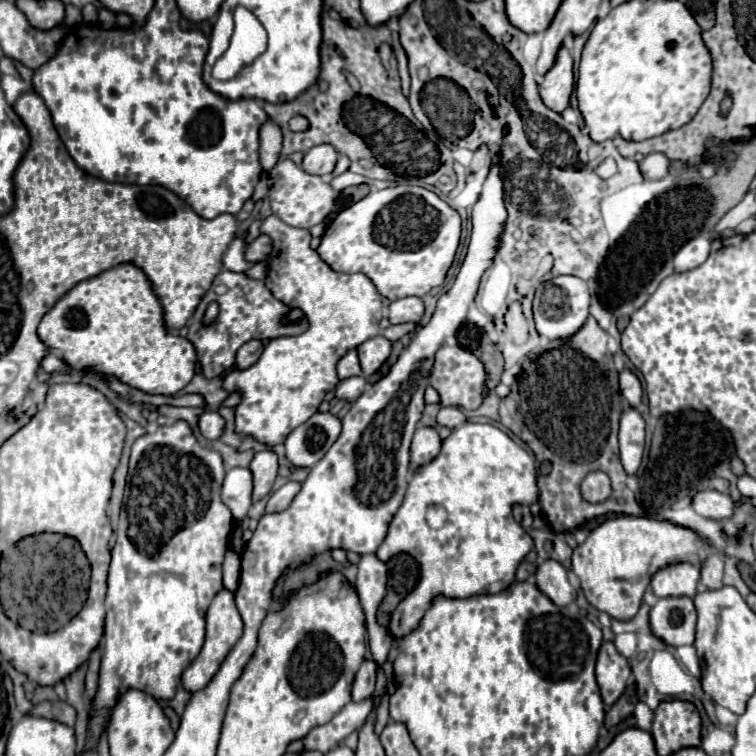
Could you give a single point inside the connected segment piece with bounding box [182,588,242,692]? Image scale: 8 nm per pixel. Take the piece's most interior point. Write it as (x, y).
(223, 627)

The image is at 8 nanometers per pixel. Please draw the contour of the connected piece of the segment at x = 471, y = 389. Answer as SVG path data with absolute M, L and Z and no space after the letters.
M442 346L436 352L436 362L432 368L430 384L438 390L438 394L442 398L442 406L460 406L466 410L476 410L484 398L482 396L484 378L486 378L484 366L472 352L466 352L458 346Z

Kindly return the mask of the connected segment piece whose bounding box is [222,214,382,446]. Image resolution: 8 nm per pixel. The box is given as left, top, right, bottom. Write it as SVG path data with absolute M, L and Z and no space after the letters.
M268 216L262 226L262 234L270 234L272 238L272 254L270 254L270 274L266 278L266 284L272 288L272 294L290 306L298 306L304 310L308 318L308 330L300 336L284 336L284 338L272 338L262 356L256 364L252 364L246 370L232 370L226 374L230 382L224 382L226 392L242 392L242 402L236 406L236 430L242 434L250 434L256 440L274 446L284 442L284 438L304 424L320 406L328 390L334 390L338 384L336 374L336 362L340 356L344 356L348 350L358 348L362 342L374 338L380 334L380 320L382 320L382 296L372 284L370 278L364 274L342 274L334 272L316 250L310 248L310 232L304 228L294 228L284 224L278 216Z

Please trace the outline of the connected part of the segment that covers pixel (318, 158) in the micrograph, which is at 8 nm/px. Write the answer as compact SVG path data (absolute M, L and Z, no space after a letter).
M318 144L318 146L310 148L304 154L302 168L308 174L326 176L326 174L332 174L332 170L336 166L336 160L338 160L338 152L334 150L334 146L330 146L330 144Z

